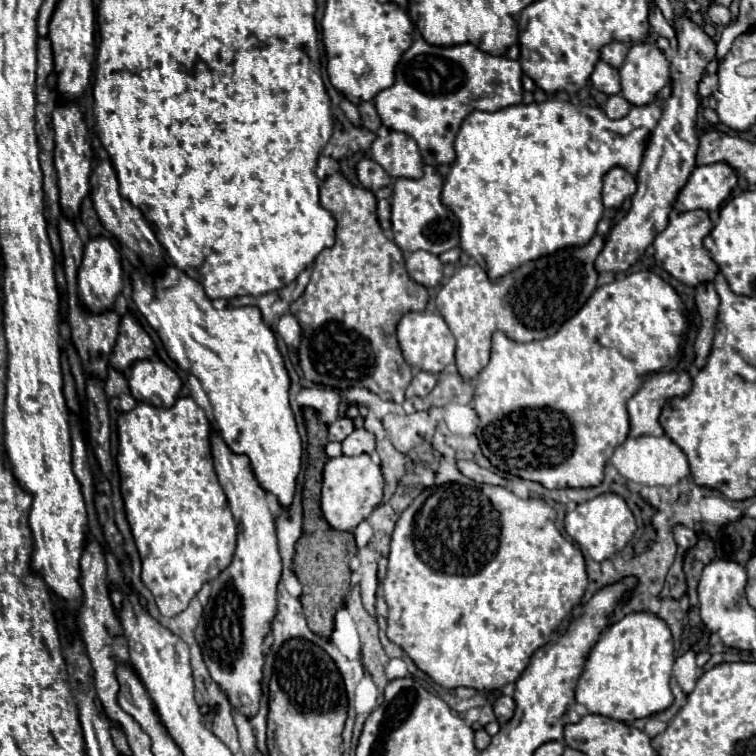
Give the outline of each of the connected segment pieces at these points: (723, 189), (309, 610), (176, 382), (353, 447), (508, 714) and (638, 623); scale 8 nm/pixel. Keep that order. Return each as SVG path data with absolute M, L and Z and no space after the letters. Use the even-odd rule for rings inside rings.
M716 162L708 166L696 166L690 180L678 194L674 204L676 212L686 210L718 210L720 204L732 194L738 186L736 170L726 162Z
M306 480L306 484L310 486L310 490L304 492L304 536L302 540L296 544L296 558L294 558L294 572L304 588L302 596L300 596L300 602L304 606L304 614L306 614L306 620L308 620L308 628L322 636L322 638L328 638L332 636L332 630L334 630L334 614L344 606L344 600L348 596L348 590L350 590L350 560L354 558L356 554L356 540L354 540L354 534L352 532L338 532L334 528L330 528L330 524L326 522L326 518L322 516L320 508L316 504L320 502L312 502L312 500L318 500L316 496L320 494L318 492L318 486L320 482L318 480Z
M138 360L130 370L130 392L138 402L170 408L182 388L180 376L164 362Z
M358 428L342 442L342 452L346 456L360 456L360 454L374 456L376 454L376 436L364 428Z
M500 696L496 702L494 702L494 714L498 718L500 724L506 724L512 716L514 716L514 700L510 696Z
M648 612L624 616L606 628L590 650L576 686L576 702L586 706L592 714L618 722L634 722L664 712L674 702L670 692L672 664L674 646L666 622Z

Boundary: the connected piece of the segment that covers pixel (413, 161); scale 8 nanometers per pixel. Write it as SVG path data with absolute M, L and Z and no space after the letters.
M386 132L372 142L370 158L392 178L422 178L422 156L416 142L404 132Z

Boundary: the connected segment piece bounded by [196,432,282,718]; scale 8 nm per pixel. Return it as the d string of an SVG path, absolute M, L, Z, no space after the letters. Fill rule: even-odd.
M212 432L212 454L214 454L214 466L218 480L228 496L232 514L238 524L238 546L234 552L234 558L226 570L220 572L218 578L210 582L212 592L210 600L204 606L204 614L196 628L196 640L202 648L204 662L208 666L208 672L212 680L222 688L222 692L228 696L232 708L236 708L244 718L252 718L260 710L260 698L262 698L262 670L264 670L264 638L272 632L272 620L278 614L278 582L282 576L282 558L278 552L278 540L276 540L276 524L272 520L272 514L266 504L266 492L260 488L260 484L254 480L254 474L250 472L250 462L246 456L234 456L222 440L218 440L218 434Z

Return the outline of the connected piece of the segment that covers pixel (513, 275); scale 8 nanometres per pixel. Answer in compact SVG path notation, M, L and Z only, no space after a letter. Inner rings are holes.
M603 217L596 236L588 244L562 248L526 262L498 280L492 280L478 264L460 266L456 270L438 292L436 308L456 338L456 366L464 380L472 380L488 364L492 334L496 330L502 330L516 342L542 340L556 334L558 328L586 304L598 286L600 274L594 262L604 248L604 236L611 226L611 220Z

